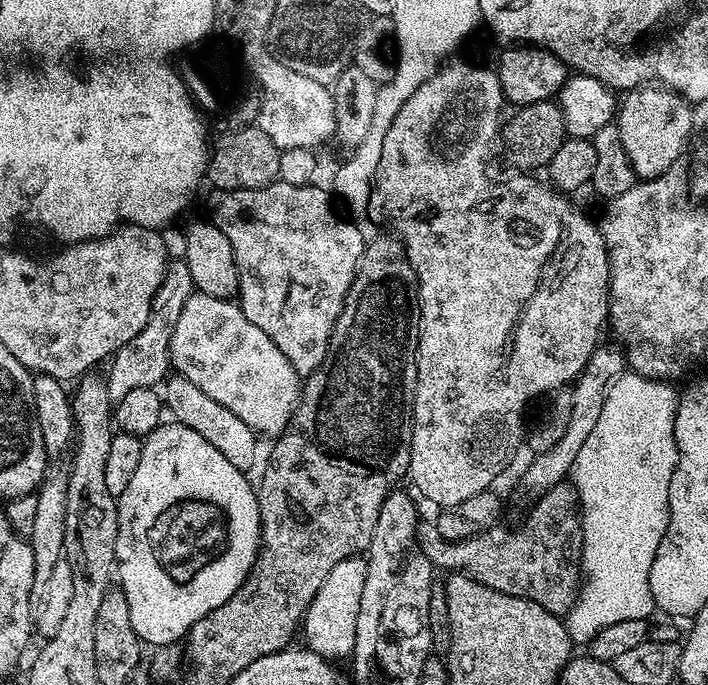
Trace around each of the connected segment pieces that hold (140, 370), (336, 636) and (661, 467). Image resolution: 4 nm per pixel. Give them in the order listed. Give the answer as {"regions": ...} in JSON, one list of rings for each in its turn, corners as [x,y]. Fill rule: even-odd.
{"regions":[[[[171,261],[164,273],[163,284],[156,291],[155,298],[152,300],[151,316],[146,322],[146,326],[126,344],[120,347],[109,361],[110,368],[106,371],[105,380],[107,382],[108,399],[115,402],[130,394],[136,388],[151,388],[161,383],[170,370],[169,346],[170,338],[173,337],[175,326],[178,324],[179,315],[186,304],[186,299],[192,296],[195,291],[193,278],[190,276],[189,267],[184,261]]],[[[359,555],[338,562],[338,566],[334,566],[334,570],[326,574],[326,582],[318,586],[302,621],[303,643],[308,651],[333,662],[340,662],[343,656],[344,659],[351,657],[358,630],[358,610],[362,606],[362,586],[366,586],[367,573],[367,559]]],[[[626,370],[606,394],[606,406],[590,438],[578,450],[578,458],[570,473],[576,489],[582,522],[582,583],[576,605],[566,617],[568,636],[577,645],[587,645],[606,626],[614,622],[630,622],[630,618],[648,620],[654,612],[650,594],[650,566],[658,550],[658,542],[668,529],[668,495],[670,478],[676,469],[674,422],[678,392],[671,383],[651,380],[638,372]]]]}

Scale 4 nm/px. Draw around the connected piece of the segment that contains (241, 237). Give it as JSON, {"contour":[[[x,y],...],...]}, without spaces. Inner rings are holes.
{"contour":[[[277,179],[265,188],[242,190],[216,190],[212,196],[210,223],[230,238],[230,246],[236,259],[238,303],[240,309],[286,354],[290,366],[304,378],[326,358],[328,343],[334,326],[344,309],[346,294],[356,277],[356,267],[366,247],[366,239],[351,224],[332,209],[333,197],[329,189],[316,188],[315,183],[287,184]]]}

